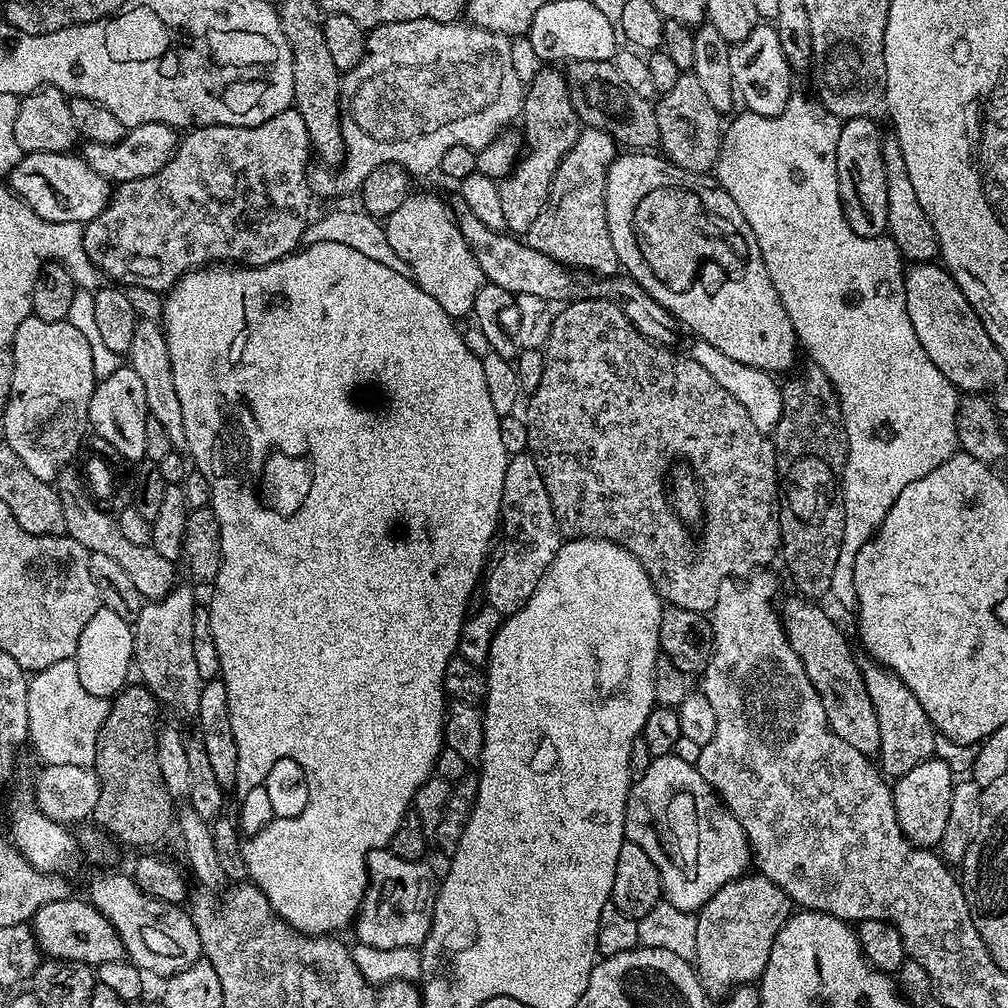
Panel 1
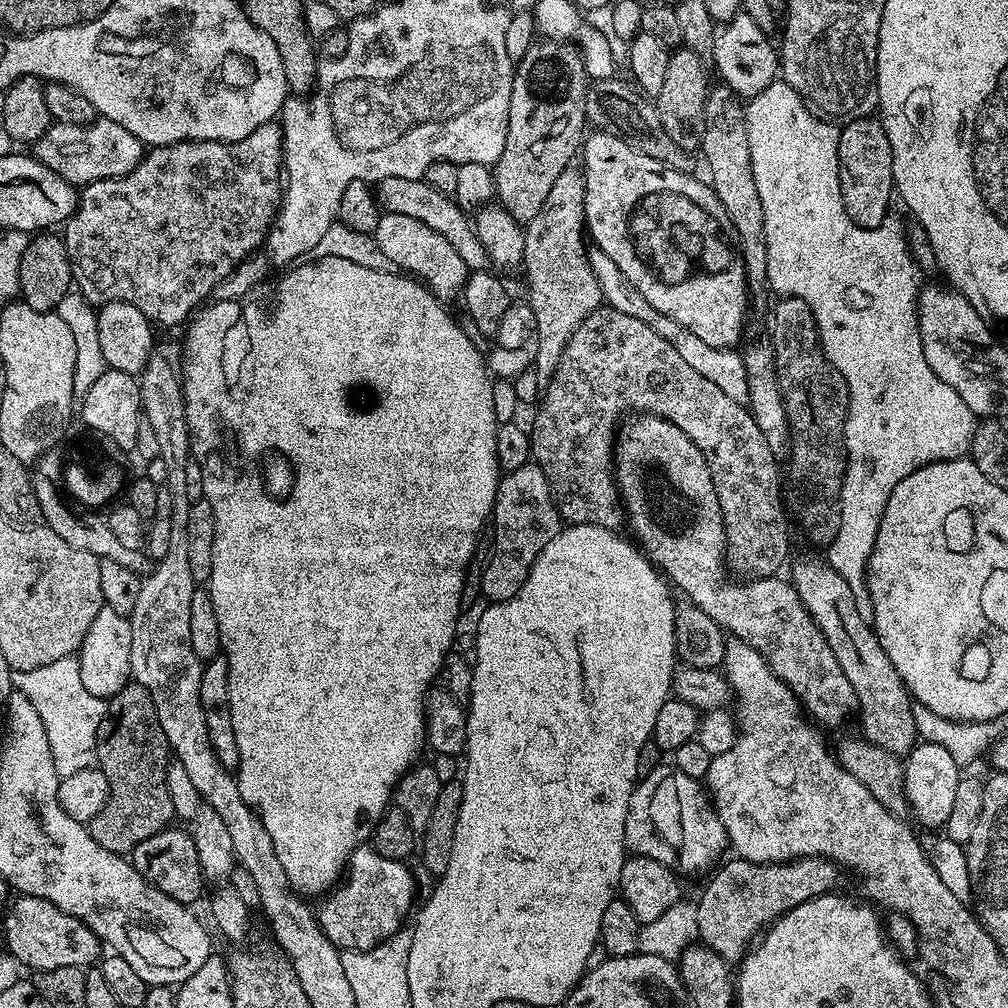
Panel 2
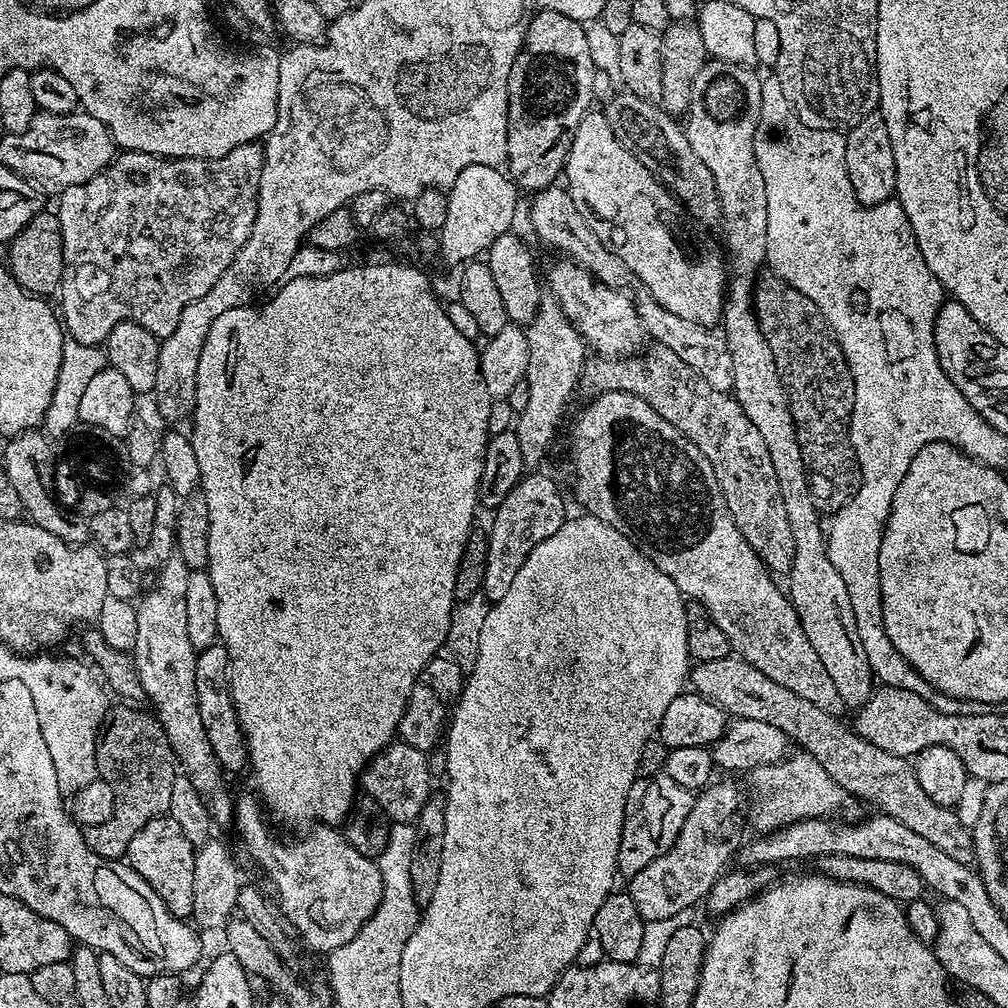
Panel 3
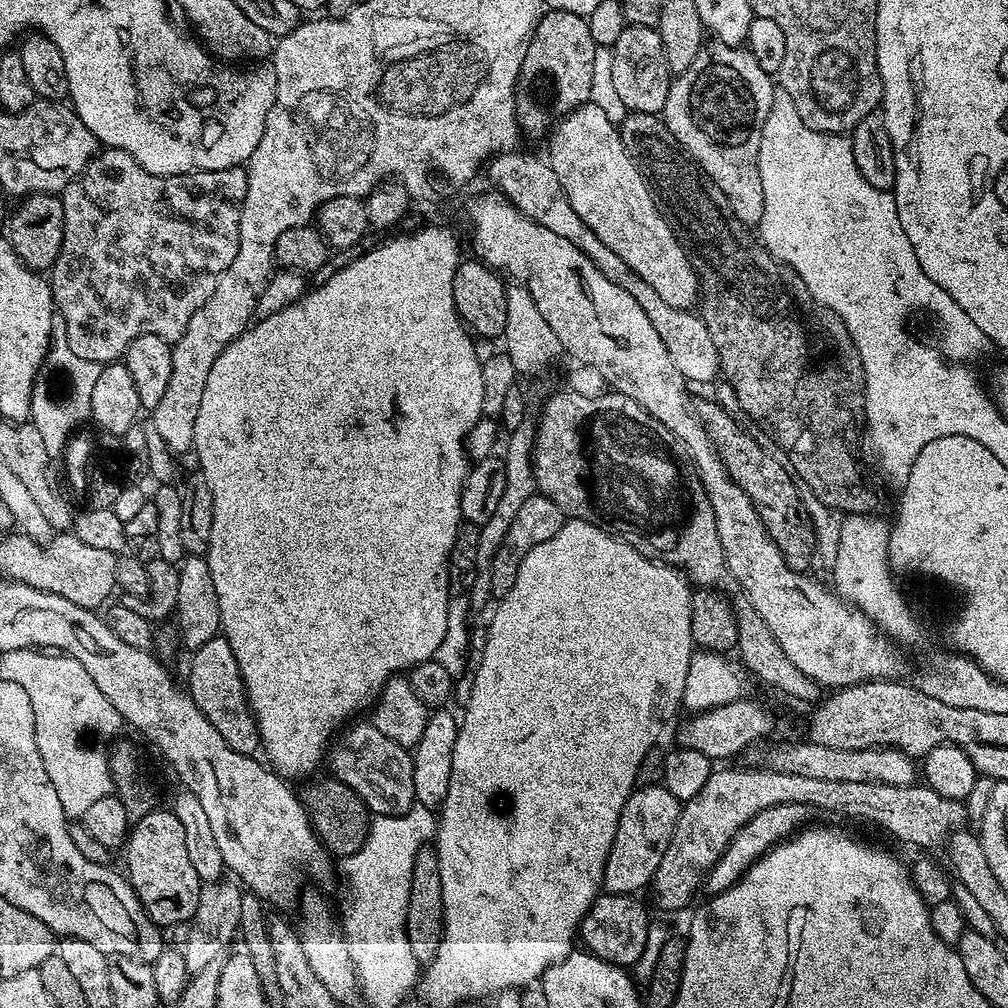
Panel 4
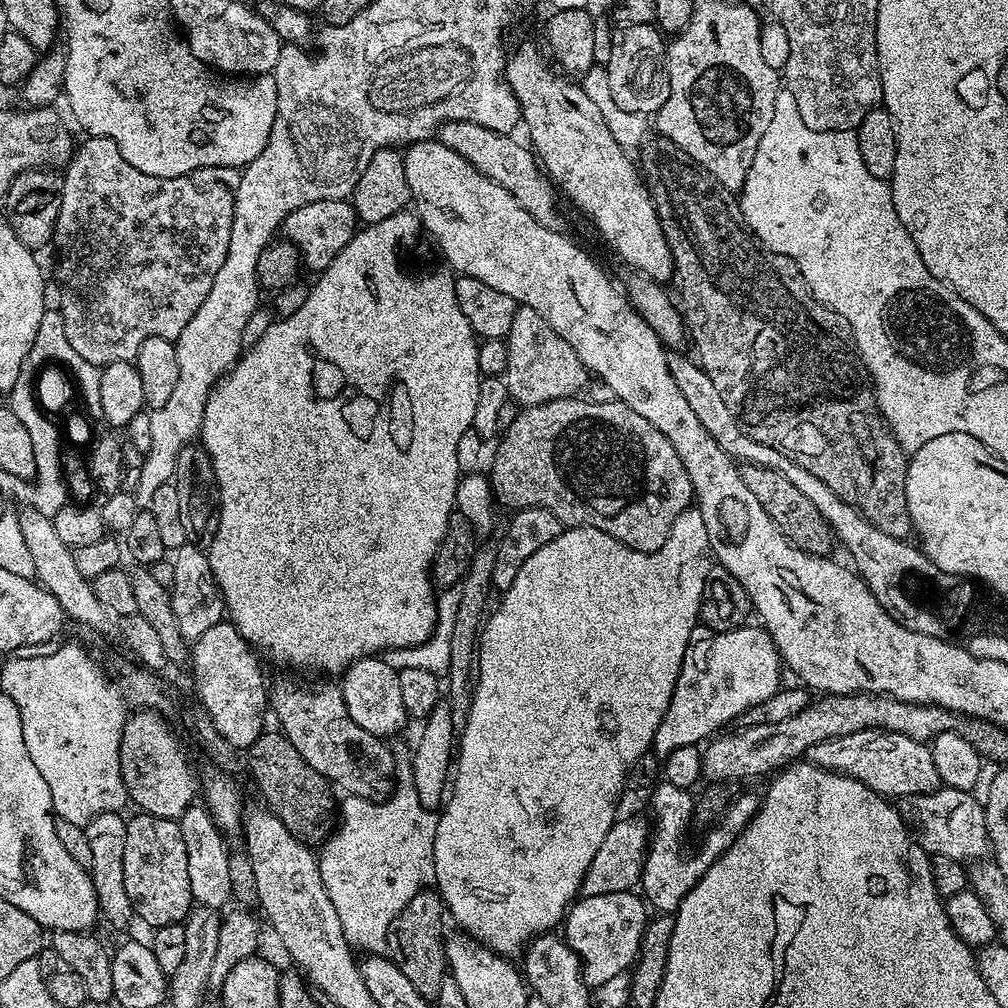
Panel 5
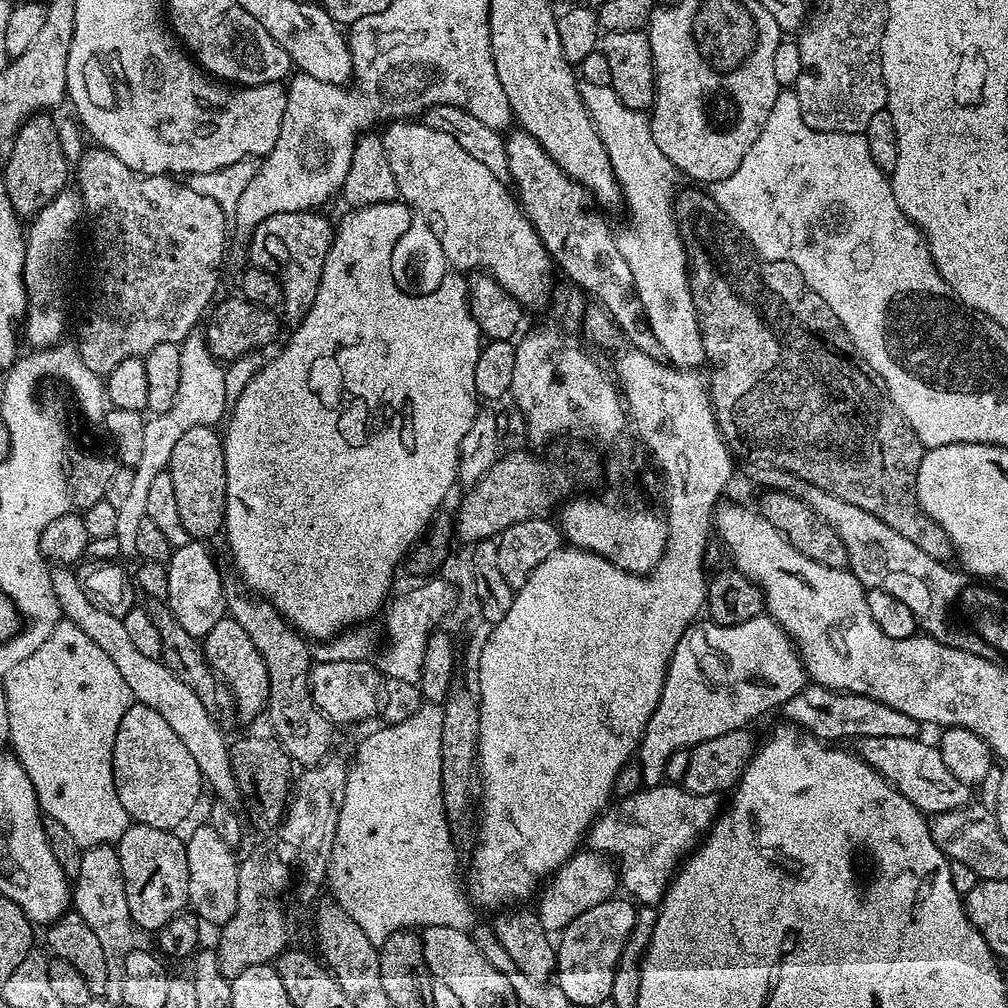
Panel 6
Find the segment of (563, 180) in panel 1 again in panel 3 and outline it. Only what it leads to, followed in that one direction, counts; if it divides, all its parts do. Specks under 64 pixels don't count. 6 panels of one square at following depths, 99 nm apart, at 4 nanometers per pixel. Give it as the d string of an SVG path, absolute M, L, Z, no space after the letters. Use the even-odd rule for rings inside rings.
M555 298L541 299L538 314L531 324L527 325L526 331L530 362L526 366L524 380L530 386L530 398L526 402L526 410L522 410L515 417L514 431L518 443L522 446L525 469L532 470L543 462L544 455L560 428L560 419L568 408L568 399L571 398L576 383L581 383L582 369L586 364L586 345L580 332L570 322L570 318L566 318L562 306Z

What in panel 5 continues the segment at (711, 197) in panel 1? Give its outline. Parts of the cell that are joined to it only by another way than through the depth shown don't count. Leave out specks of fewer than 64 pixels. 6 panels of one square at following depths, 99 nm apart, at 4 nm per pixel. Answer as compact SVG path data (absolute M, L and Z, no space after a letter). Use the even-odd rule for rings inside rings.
M524 44L507 57L504 65L504 77L520 103L522 124L528 127L527 139L536 159L553 185L568 195L569 202L600 231L601 238L628 263L631 271L657 282L671 281L672 251L633 157L631 160L631 155L614 142L602 110L586 98L583 87L572 81L575 79L561 75L541 52L532 44Z

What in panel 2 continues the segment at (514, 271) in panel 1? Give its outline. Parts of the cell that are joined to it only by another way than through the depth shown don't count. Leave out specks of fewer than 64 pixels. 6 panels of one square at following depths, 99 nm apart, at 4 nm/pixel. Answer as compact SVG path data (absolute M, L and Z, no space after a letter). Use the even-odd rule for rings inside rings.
M382 178L375 181L374 191L376 203L384 212L390 214L406 214L406 218L418 218L418 222L430 226L434 234L442 234L462 262L473 272L482 272L489 267L490 261L486 254L486 246L478 238L473 221L469 213L464 211L449 193L434 190L423 178L418 180L407 180L406 178ZM469 216L469 220L468 220Z

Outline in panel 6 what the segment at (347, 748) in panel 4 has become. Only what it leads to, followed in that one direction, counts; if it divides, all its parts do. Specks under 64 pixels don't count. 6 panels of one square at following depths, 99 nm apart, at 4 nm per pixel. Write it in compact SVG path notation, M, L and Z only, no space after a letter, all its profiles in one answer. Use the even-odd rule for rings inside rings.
M247 590L239 591L227 593L226 612L242 626L242 630L246 630L246 634L250 634L250 642L254 642L258 654L262 654L262 662L266 662L266 674L270 674L266 717L272 723L271 731L297 765L315 766L329 755L334 724L312 700L309 672L314 661L309 652L309 641L280 615L273 604Z

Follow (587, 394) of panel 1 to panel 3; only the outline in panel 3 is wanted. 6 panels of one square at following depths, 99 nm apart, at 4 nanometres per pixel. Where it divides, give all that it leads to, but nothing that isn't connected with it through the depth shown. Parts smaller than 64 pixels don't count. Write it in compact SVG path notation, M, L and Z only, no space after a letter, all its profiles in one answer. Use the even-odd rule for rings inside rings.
M653 343L651 347L652 349L648 353L645 351L643 354L633 355L631 358L596 358L593 364L591 361L583 369L583 379L586 384L588 380L589 386L593 388L593 393L596 394L602 392L629 392L635 396L640 396L655 412L662 414L662 418L666 418L666 422L670 422L670 426L674 426L686 438L690 438L690 442L694 442L698 446L698 450L702 450L702 454L706 454L706 458L714 470L714 478L722 490L722 498L726 498L726 506L730 510L738 530L742 530L742 538L746 538L746 542L755 550L756 557L760 560L761 565L769 573L777 574L776 572L780 572L780 574L786 574L790 570L790 566L794 566L794 534L790 534L790 522L786 518L786 502L782 502L782 490L778 490L778 474L774 474L774 465L770 462L770 453L766 450L766 442L762 438L762 434L758 434L758 430L754 427L754 422L750 422L750 418L746 418L746 414L742 410L742 406L738 406L735 396L727 392L714 390L714 386L710 386L710 382L706 382L706 378L694 374L694 370L690 370L690 366L686 366L686 362L682 362L682 358L678 358L678 354L674 354L674 350L666 350L666 346L657 343Z

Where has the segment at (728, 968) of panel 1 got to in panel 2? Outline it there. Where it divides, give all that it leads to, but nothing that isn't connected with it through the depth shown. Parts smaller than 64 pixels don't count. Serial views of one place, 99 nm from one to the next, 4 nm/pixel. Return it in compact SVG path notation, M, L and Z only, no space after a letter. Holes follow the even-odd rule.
M803 856L785 864L759 864L732 858L729 864L723 864L707 877L708 885L695 901L697 937L699 943L729 962L743 960L753 941L771 928L778 917L794 910L794 906L802 906L802 902L814 896L835 893L842 875L840 865L821 856Z

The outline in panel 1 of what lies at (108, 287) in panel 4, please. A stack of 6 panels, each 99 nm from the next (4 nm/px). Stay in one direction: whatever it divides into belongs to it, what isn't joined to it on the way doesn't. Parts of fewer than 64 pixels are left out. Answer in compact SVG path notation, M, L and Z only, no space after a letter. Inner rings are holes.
M295 106L253 128L201 124L185 131L176 153L162 170L150 174L150 178L115 185L102 214L83 225L86 254L109 281L159 294L167 293L188 272L221 262L265 268L270 262L292 255L305 239L310 225L308 207L314 197L310 172L308 176L311 146L306 122L302 122Z

